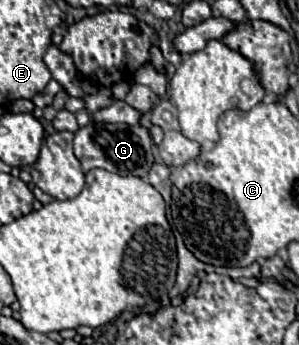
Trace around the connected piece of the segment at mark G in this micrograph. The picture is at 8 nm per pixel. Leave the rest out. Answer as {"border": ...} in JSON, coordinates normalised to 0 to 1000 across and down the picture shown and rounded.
{"border":[[[298,354],[284,371],[251,383],[244,406],[251,452],[271,470],[278,499],[311,487],[344,487],[358,499],[385,499],[398,510],[458,510],[492,522],[492,504],[512,481],[512,406],[492,371],[472,359],[311,359]]]}

